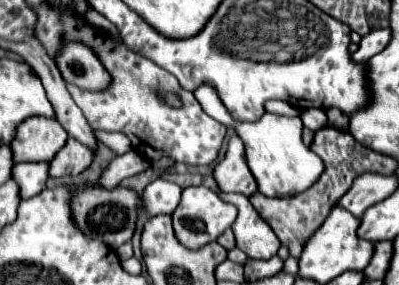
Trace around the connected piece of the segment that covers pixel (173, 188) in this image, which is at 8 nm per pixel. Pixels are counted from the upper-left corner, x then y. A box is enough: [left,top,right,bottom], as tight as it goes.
[143,179,181,215]

